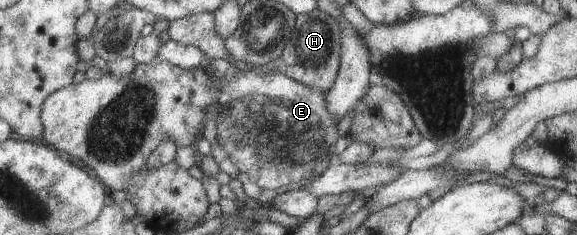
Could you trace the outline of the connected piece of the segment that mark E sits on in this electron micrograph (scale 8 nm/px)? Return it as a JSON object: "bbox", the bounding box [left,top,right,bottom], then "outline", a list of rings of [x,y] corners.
{"bbox":[201,65,338,205],"outline":[[[232,65],[230,72],[230,77],[223,79],[221,93],[217,97],[217,101],[213,102],[207,108],[207,119],[201,133],[204,139],[206,139],[211,146],[210,155],[218,164],[219,171],[227,173],[231,179],[237,179],[240,181],[247,202],[254,205],[268,203],[268,201],[272,201],[274,198],[278,197],[284,192],[290,192],[291,190],[302,190],[305,187],[306,182],[311,182],[329,167],[332,156],[330,153],[328,153],[328,147],[330,147],[330,145],[334,145],[334,143],[336,143],[336,139],[338,139],[338,131],[336,131],[338,116],[333,116],[327,110],[325,97],[326,91],[323,92],[322,90],[311,88],[306,84],[302,84],[299,81],[294,81],[292,78],[286,77],[286,74],[282,73],[281,70],[267,72],[264,68],[261,68],[257,72],[240,71],[238,68]]]}

